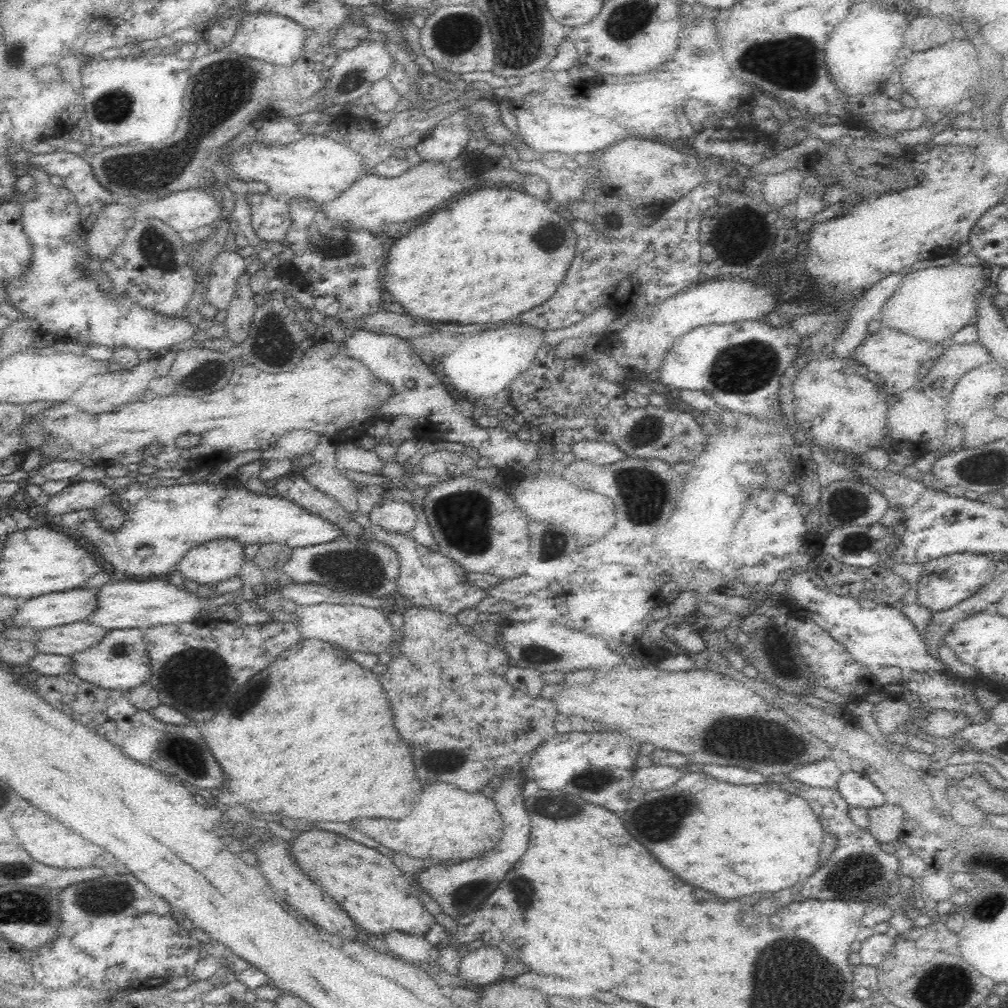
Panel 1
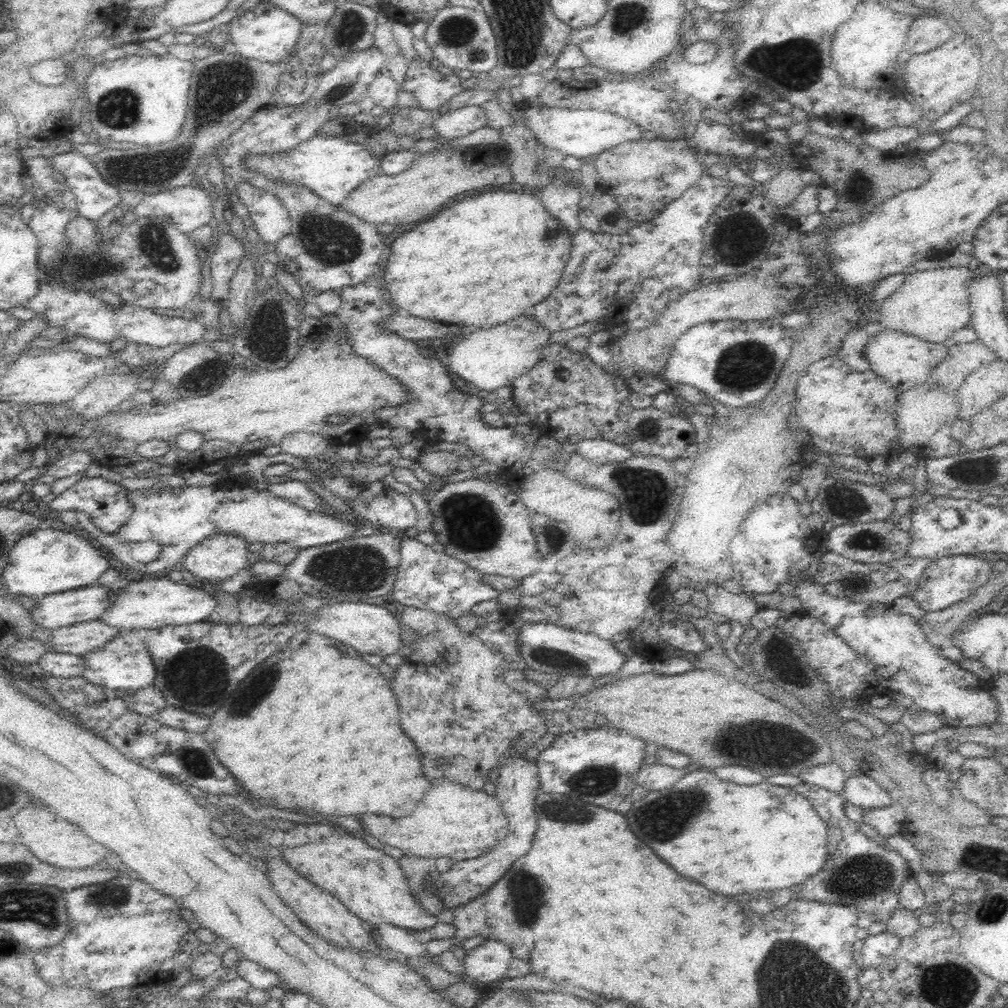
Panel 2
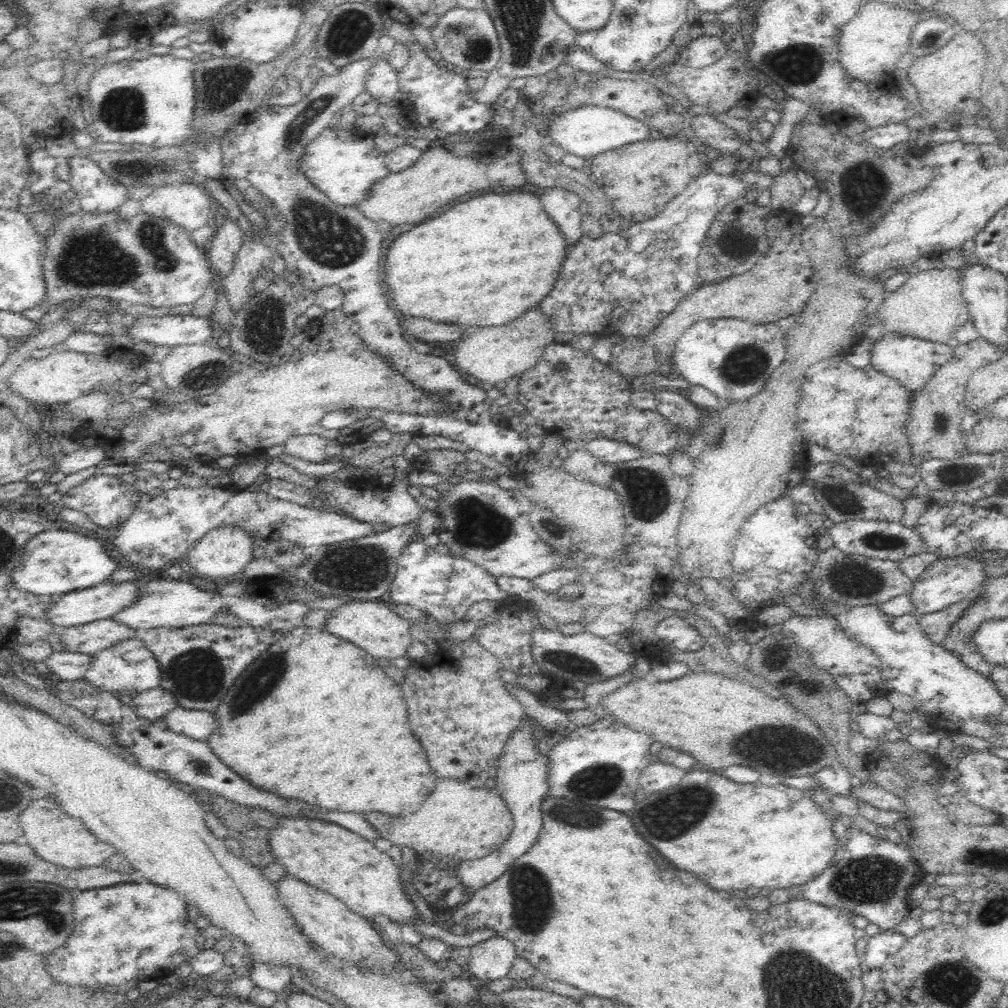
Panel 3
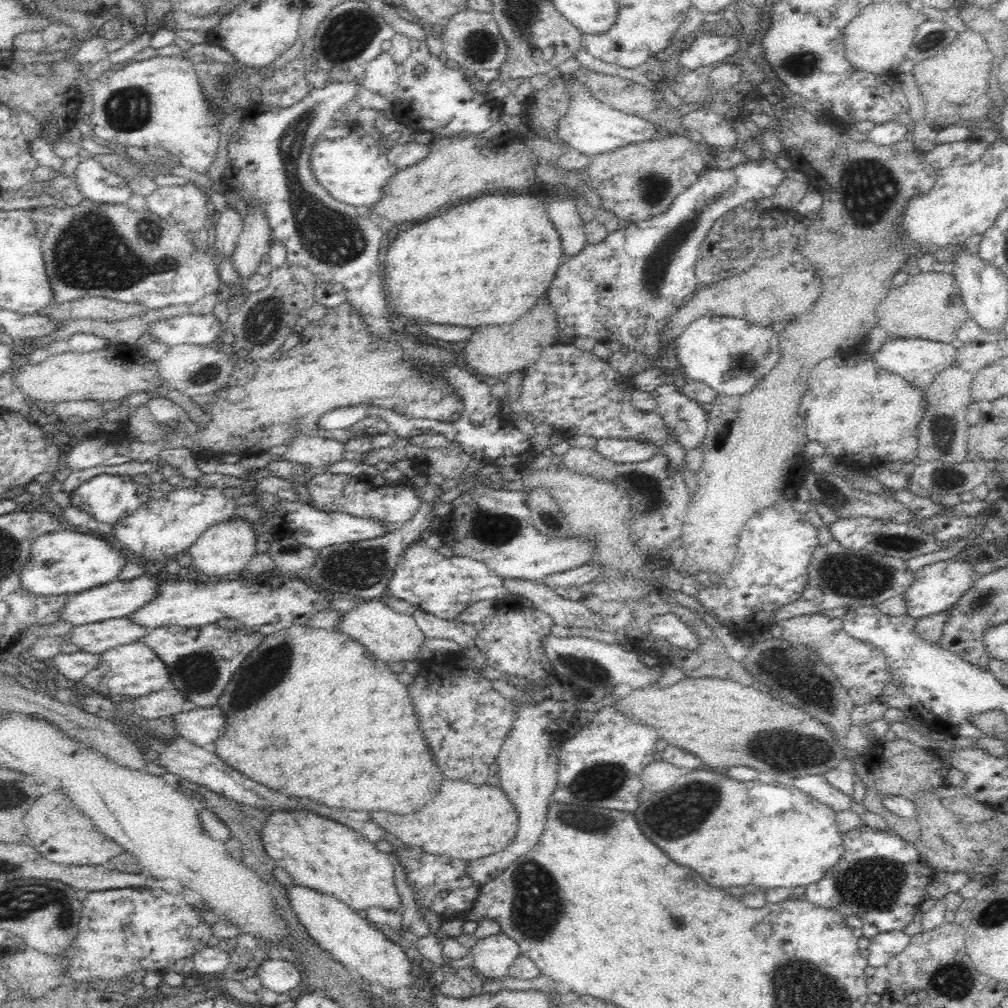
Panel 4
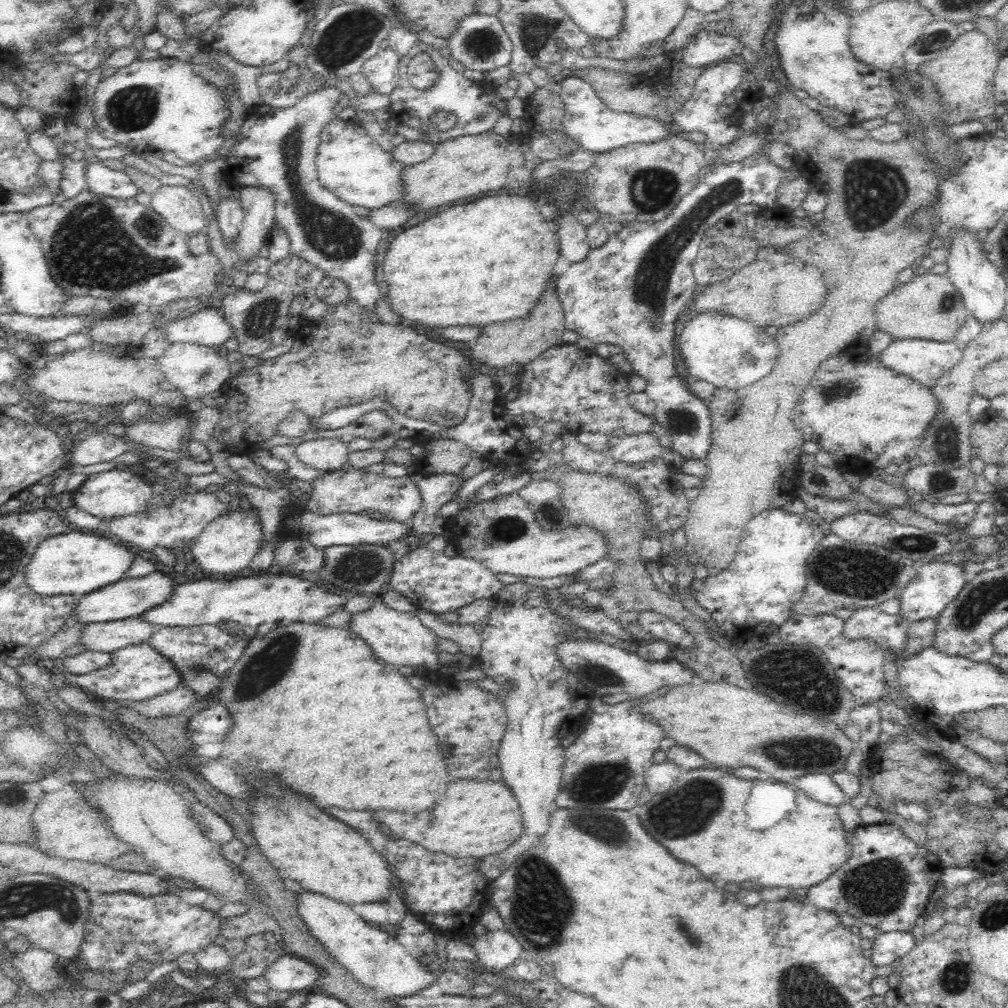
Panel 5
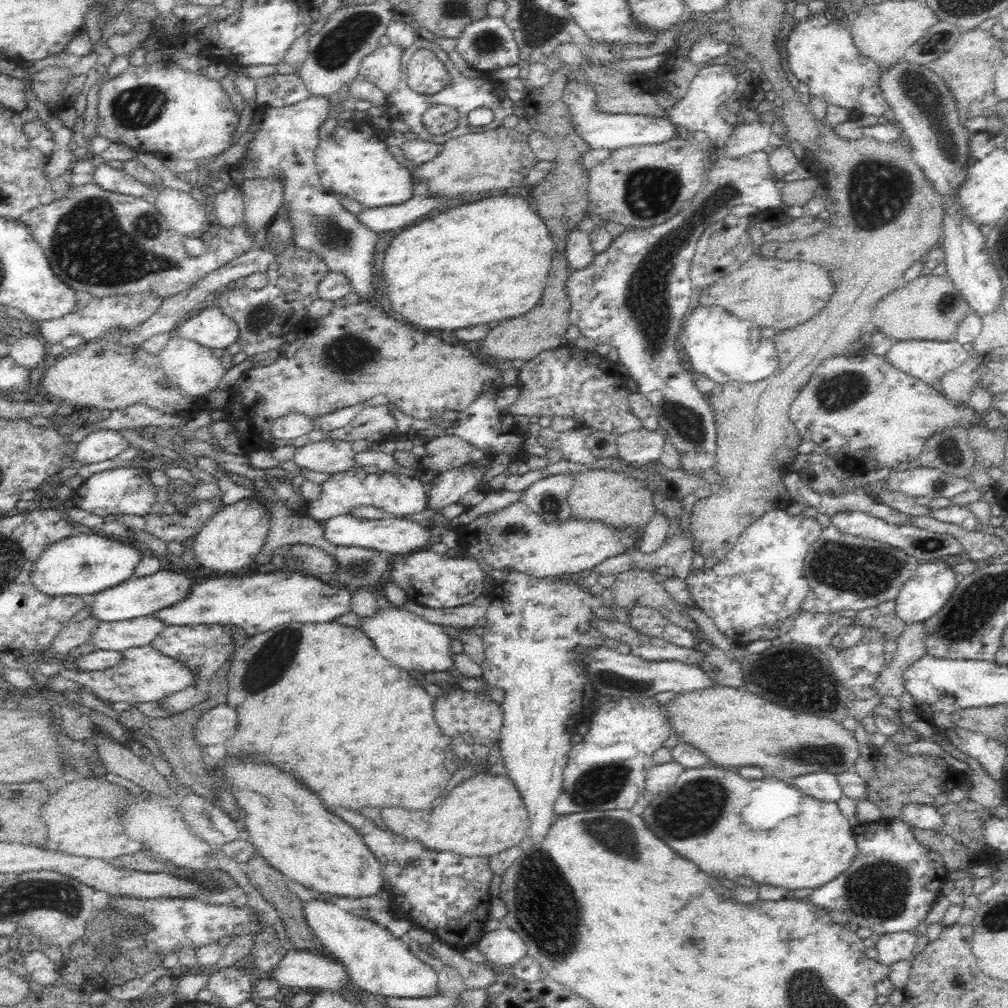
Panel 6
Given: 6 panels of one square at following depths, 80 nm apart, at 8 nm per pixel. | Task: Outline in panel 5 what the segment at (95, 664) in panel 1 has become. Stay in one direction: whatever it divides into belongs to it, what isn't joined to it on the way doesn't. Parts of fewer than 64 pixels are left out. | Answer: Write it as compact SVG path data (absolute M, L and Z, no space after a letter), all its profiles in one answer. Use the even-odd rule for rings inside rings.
M147 643L120 648L112 655L113 662L108 667L88 672L88 675L68 674L67 683L81 687L92 697L103 700L107 704L123 700L129 702L152 700L151 698L181 685L180 673L174 665Z

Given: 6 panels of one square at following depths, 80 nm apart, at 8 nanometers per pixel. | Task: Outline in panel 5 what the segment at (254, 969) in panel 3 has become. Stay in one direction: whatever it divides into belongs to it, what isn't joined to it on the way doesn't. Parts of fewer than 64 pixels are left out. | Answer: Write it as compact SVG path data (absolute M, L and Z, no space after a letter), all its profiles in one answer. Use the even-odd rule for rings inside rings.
M289 953L277 958L263 972L270 989L278 992L287 990L293 993L302 992L306 987L315 985L322 975L323 970L315 964Z

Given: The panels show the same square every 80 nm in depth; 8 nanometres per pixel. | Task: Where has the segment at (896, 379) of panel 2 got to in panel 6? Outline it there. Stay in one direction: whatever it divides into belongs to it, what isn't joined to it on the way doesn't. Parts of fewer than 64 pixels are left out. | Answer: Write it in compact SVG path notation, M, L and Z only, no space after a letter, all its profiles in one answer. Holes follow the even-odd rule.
M903 340L895 341L885 354L886 360L894 368L898 368L905 374L916 376L922 382L934 386L940 384L942 376L948 372L954 372L967 358L967 348L956 341L935 341L935 340Z

